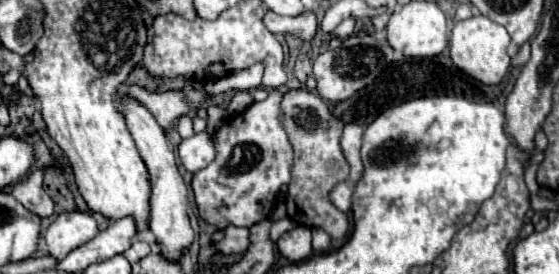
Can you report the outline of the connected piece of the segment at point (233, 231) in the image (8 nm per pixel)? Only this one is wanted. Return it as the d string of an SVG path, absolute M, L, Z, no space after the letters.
M227 226L213 234L213 242L223 254L245 254L247 246L251 246L249 228Z

